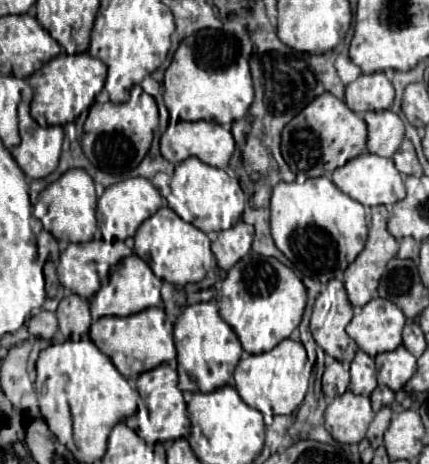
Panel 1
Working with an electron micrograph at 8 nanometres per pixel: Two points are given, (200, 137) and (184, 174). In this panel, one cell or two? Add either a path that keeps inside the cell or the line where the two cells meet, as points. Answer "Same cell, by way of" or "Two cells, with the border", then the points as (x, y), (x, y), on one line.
Two cells, with the border (175, 165), (188, 158), (196, 157), (204, 162), (204, 164), (228, 170)

